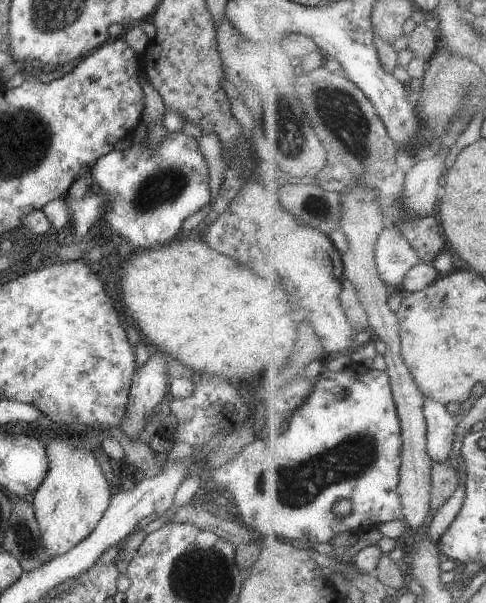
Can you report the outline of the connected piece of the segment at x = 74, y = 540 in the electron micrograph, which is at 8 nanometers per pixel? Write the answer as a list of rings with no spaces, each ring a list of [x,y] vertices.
[[[51,440],[44,446],[44,450],[49,462],[49,468],[43,481],[33,494],[29,497],[29,502],[34,511],[35,522],[39,534],[41,534],[41,548],[51,554],[51,558],[65,554],[73,546],[76,546],[83,538],[86,538],[97,525],[97,522],[103,516],[107,504],[111,499],[109,484],[103,476],[103,470],[99,462],[95,460],[93,451],[77,448],[77,442],[70,443],[63,440]]]

